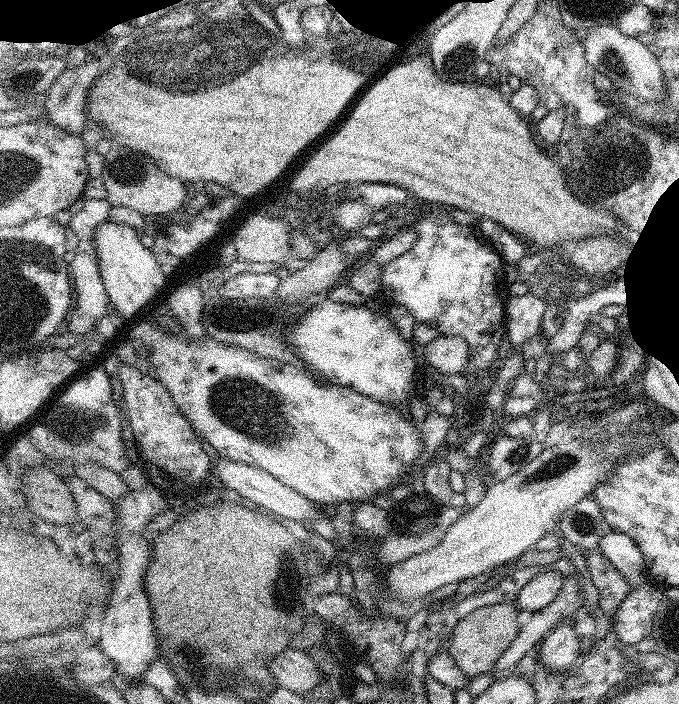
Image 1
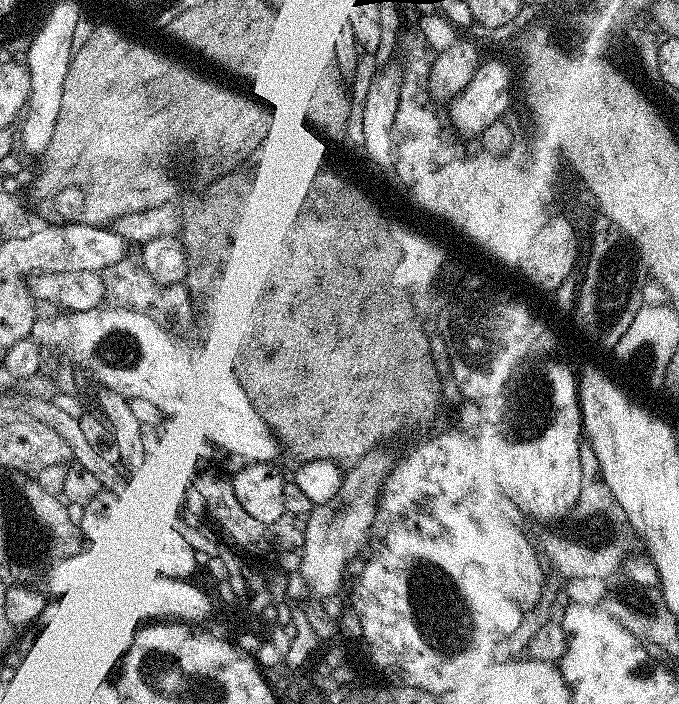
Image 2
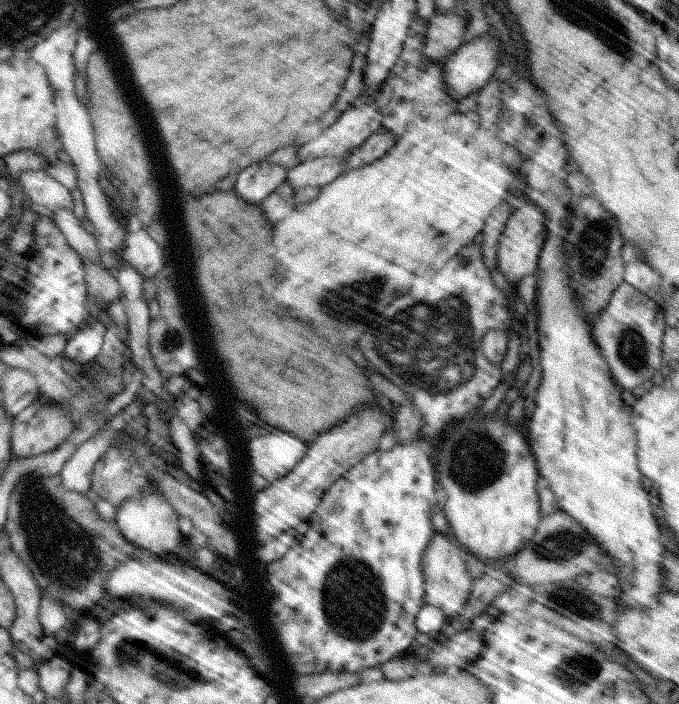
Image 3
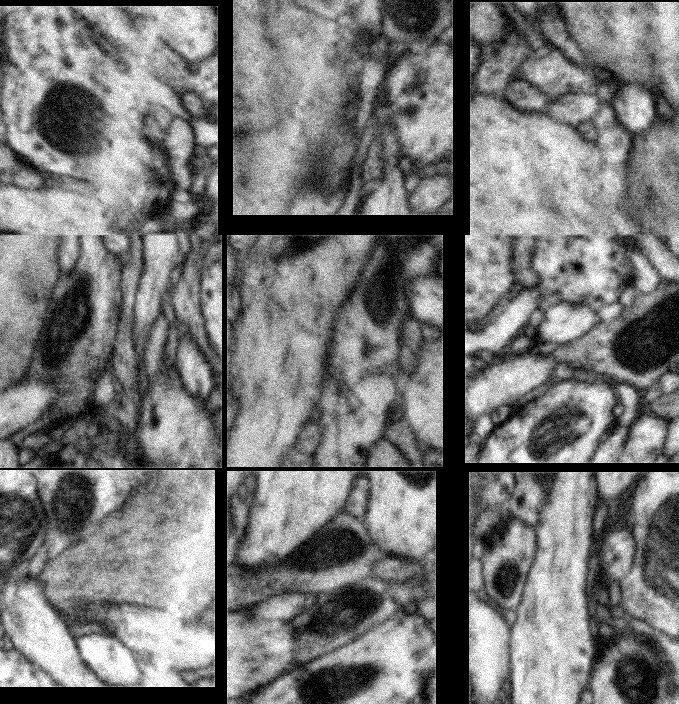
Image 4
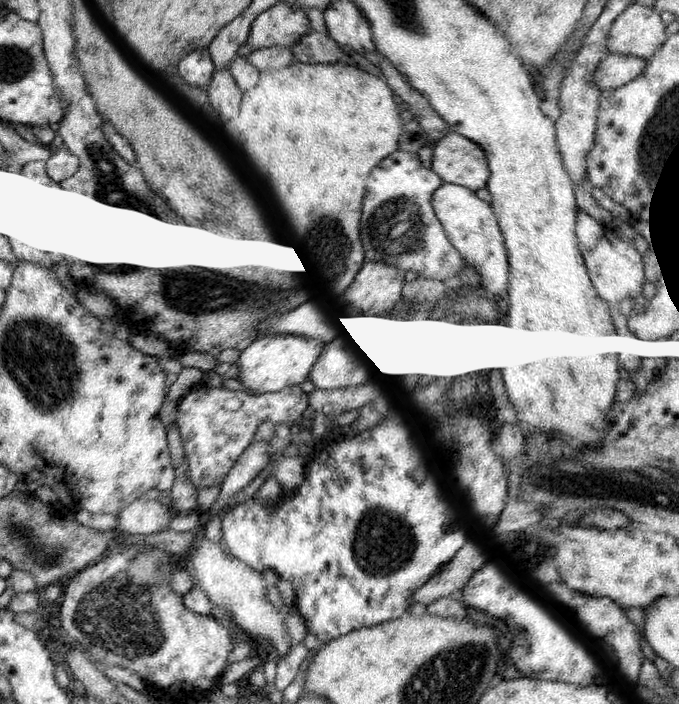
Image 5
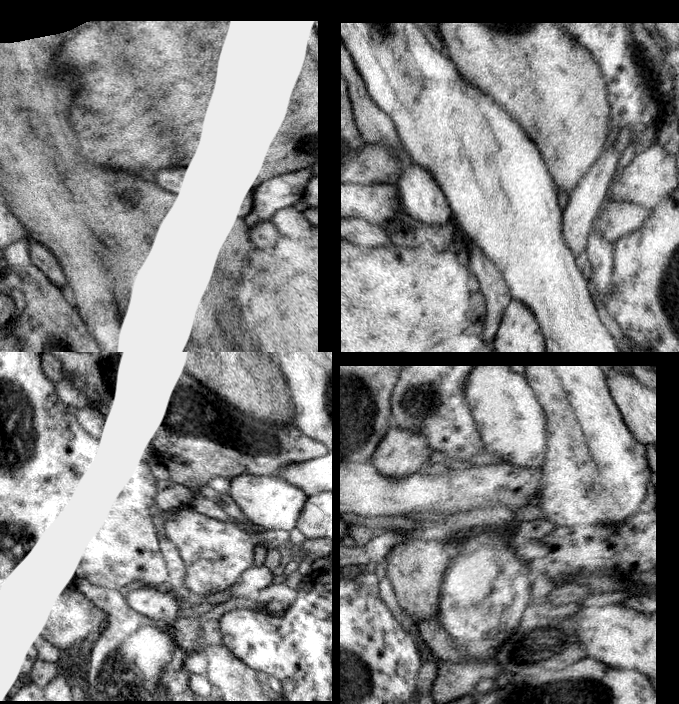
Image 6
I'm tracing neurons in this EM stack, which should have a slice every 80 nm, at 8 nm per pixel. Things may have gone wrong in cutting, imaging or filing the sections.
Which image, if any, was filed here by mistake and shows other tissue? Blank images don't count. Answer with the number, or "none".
1

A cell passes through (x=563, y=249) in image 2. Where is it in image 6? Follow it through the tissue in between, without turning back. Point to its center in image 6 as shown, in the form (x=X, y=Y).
(x=519, y=342)

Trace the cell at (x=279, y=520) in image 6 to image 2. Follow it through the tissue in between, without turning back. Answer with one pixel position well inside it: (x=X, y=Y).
(x=259, y=491)

